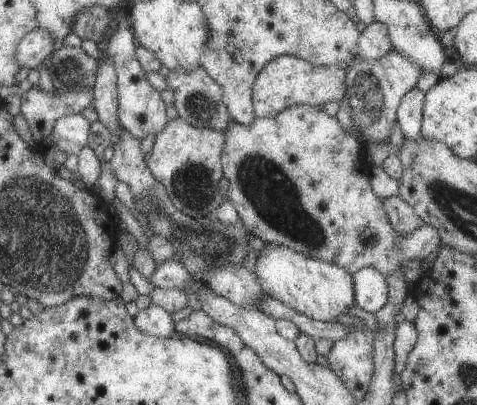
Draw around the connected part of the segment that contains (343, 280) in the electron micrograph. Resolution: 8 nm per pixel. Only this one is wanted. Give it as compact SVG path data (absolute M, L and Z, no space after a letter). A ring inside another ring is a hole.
M268 242L260 250L254 274L267 295L314 320L334 323L338 316L346 314L356 305L353 275L346 268L324 260L308 258L288 246Z

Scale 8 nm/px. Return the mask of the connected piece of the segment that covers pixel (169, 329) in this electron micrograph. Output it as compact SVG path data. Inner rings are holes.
M151 304L146 309L140 309L133 320L142 332L155 337L168 338L176 332L171 313L158 305Z

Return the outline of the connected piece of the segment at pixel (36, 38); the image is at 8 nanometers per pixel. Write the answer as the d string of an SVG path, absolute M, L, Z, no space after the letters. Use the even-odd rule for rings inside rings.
M32 30L28 33L13 53L15 70L21 68L37 68L43 64L44 59L54 50L55 41L48 30Z

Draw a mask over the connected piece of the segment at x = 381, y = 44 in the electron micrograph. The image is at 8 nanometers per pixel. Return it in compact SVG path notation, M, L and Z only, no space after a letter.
M374 21L361 32L358 43L358 54L355 59L380 60L390 52L391 45L388 26L380 21Z

